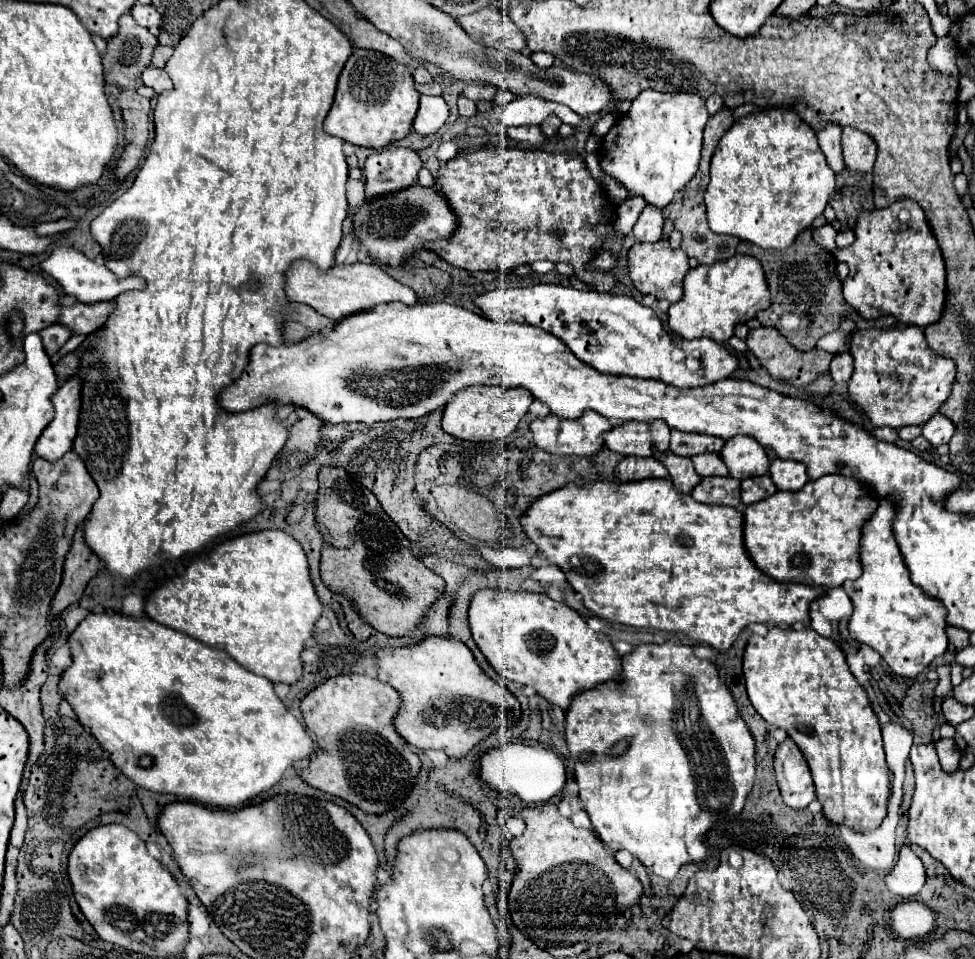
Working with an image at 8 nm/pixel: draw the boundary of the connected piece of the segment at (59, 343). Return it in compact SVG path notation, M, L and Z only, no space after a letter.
M52 324L50 328L42 330L40 336L42 336L42 344L44 344L46 352L50 356L54 356L64 346L64 342L72 336L72 330L68 326L62 326L62 324Z

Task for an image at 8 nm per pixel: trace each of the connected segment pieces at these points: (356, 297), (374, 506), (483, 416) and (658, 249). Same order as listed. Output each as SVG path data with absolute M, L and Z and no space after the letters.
M294 260L288 266L284 278L286 278L284 292L286 292L288 300L308 304L316 312L320 312L320 314L324 314L324 316L328 316L336 322L346 318L346 316L352 316L356 312L370 310L376 304L402 302L406 306L412 306L412 304L418 302L418 296L416 296L414 290L410 290L408 286L390 278L380 266L366 264L366 262L344 264L344 266L334 264L328 272L320 272L320 268L316 268L310 260Z
M322 466L318 472L318 482L320 482L320 490L316 496L316 526L324 536L322 560L320 560L322 582L332 592L348 596L356 612L364 618L364 622L376 628L378 632L388 636L410 634L420 622L420 618L428 612L428 608L436 602L436 598L444 592L444 580L432 570L428 570L422 564L422 560L418 560L412 554L410 542L382 510L376 496L358 480L348 476L344 468Z
M470 386L456 394L444 408L442 430L454 438L470 442L502 440L518 428L520 418L528 412L534 396L524 388L502 388L502 386Z
M666 238L652 242L652 244L634 244L628 250L628 264L630 264L630 278L636 290L640 290L642 294L650 294L658 300L668 300L670 304L682 298L682 280L686 272L690 270L688 256L680 248L678 250L670 248Z

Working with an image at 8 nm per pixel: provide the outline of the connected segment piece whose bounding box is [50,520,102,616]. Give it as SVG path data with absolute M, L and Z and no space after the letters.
M86 520L78 526L72 546L68 550L68 556L64 562L62 584L56 592L56 598L52 600L52 608L50 608L52 616L60 614L72 602L78 602L86 584L96 576L96 572L102 566L100 558L92 550L88 550L88 544L84 544L84 524L86 524Z

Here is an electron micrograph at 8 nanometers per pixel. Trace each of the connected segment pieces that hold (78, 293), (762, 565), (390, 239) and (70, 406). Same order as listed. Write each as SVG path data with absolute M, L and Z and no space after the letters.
M56 248L42 264L40 268L44 272L48 272L52 278L58 280L58 284L64 288L66 294L76 296L80 302L86 304L94 304L94 302L108 302L114 300L118 294L128 292L128 290L142 290L144 288L144 278L138 276L126 276L126 278L118 278L116 274L112 274L104 264L98 264L90 258L86 258L82 252L74 250L74 248Z
M826 474L818 480L810 480L798 492L776 492L766 500L744 506L744 548L766 576L780 584L806 584L806 586L842 586L844 580L858 578L862 574L860 554L860 536L864 522L874 514L878 500L852 478L840 474Z
M412 186L402 192L376 198L372 202L366 202L354 216L354 232L360 244L368 248L370 260L388 266L404 266L412 250L424 248L424 242L428 240L448 238L456 230L456 226L456 216L434 186Z
M72 376L66 384L62 384L54 394L52 404L54 420L44 428L34 448L34 454L48 462L56 462L72 450L80 416L80 380Z

